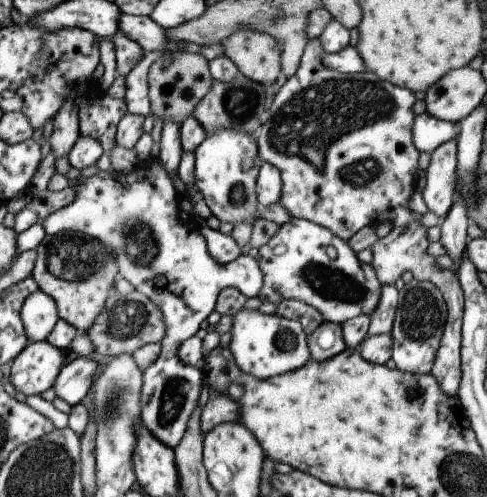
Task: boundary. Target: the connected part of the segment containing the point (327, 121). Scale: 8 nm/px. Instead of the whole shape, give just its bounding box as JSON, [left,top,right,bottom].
[253,38,463,398]

